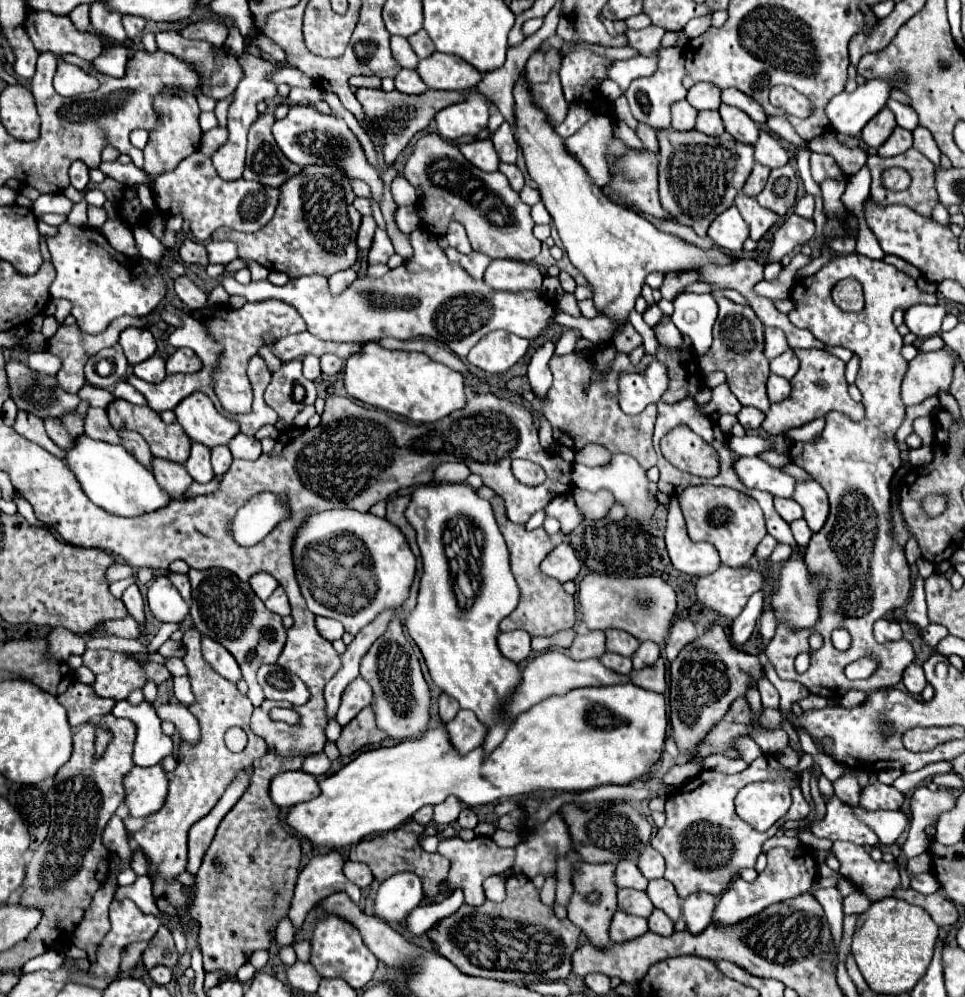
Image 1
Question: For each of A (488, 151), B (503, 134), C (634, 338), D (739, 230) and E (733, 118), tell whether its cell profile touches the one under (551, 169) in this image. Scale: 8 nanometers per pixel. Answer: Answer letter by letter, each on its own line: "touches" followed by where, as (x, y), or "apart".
A: apart
B: touches (515, 138)
C: touches (621, 329)
D: touches (722, 249)
E: apart

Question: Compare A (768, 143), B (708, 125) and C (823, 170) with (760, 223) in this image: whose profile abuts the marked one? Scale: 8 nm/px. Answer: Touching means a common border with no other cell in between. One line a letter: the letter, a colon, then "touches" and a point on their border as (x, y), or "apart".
A: apart
B: apart
C: apart

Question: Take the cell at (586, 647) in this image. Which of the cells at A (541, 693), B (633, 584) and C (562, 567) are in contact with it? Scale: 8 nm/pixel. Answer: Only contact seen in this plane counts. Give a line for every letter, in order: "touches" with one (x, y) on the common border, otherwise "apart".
A: touches (577, 659)
B: touches (597, 629)
C: apart

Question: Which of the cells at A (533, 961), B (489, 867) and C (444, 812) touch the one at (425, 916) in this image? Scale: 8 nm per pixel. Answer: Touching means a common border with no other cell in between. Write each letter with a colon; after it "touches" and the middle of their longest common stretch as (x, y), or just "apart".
A: touches (444, 916)
B: touches (462, 891)
C: apart

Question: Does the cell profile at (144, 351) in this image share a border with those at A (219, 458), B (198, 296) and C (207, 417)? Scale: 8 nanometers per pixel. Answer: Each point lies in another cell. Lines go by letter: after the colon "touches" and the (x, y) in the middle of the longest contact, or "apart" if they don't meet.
A: apart
B: apart
C: apart

